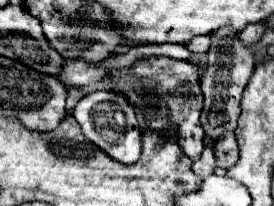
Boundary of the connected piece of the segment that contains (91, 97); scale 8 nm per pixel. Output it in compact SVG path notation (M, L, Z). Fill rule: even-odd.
M97 90L79 100L73 110L75 120L79 122L85 138L103 150L109 158L121 164L135 164L141 156L141 130L133 106L121 96L111 94L109 90Z

